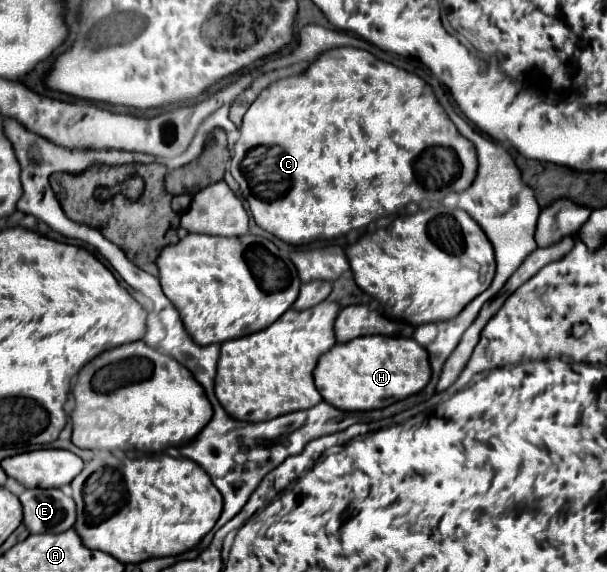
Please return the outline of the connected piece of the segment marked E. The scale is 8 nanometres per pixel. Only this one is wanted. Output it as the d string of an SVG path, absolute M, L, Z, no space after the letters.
M24 489L20 503L30 533L64 533L76 521L76 505L60 489Z

